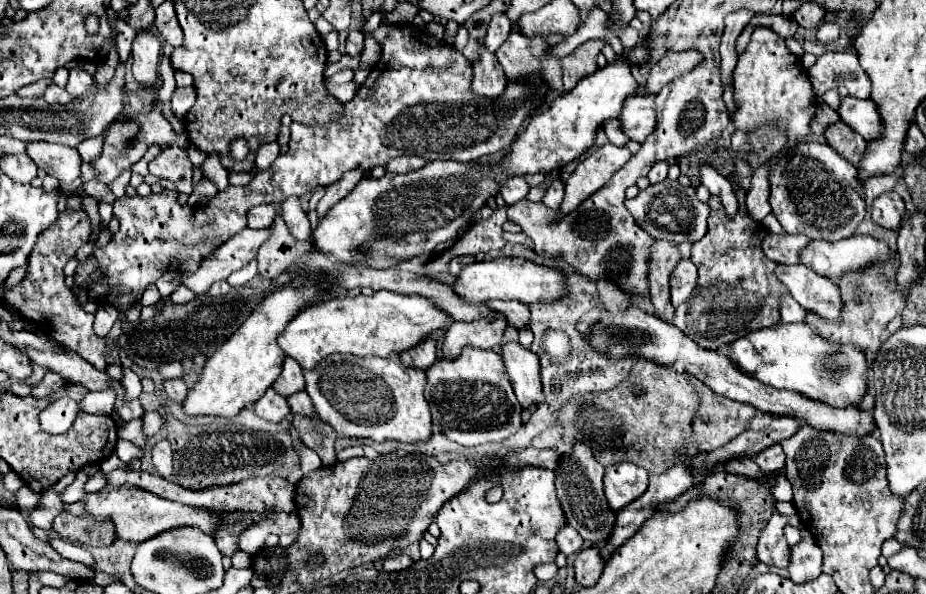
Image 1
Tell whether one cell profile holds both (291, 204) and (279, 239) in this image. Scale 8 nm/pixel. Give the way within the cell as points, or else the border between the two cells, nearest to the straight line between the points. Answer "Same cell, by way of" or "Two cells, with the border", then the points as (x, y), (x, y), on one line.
Two cells, with the border (279, 206), (281, 208), (282, 216), (285, 220), (287, 229), (289, 229), (289, 233), (291, 233), (291, 235), (296, 240), (309, 242)

